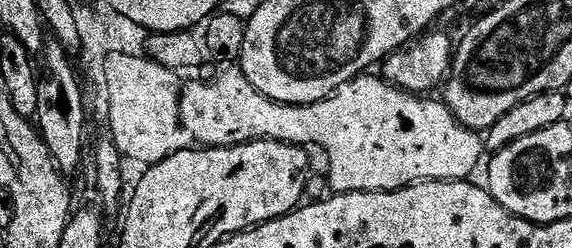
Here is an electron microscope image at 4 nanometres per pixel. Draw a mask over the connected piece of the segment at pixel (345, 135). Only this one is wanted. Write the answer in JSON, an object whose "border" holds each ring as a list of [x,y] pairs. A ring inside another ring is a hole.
{"border":[[[224,69],[221,71],[224,71],[221,73],[220,76],[217,77],[217,79],[212,79],[209,81],[209,83],[188,83],[185,82],[183,84],[181,93],[180,93],[180,125],[181,128],[185,132],[188,131],[190,134],[193,135],[194,138],[197,139],[197,144],[203,145],[205,148],[209,147],[237,147],[240,143],[252,143],[255,139],[273,139],[275,143],[294,143],[297,144],[305,149],[311,148],[311,143],[313,143],[316,147],[321,147],[322,150],[325,151],[326,154],[328,154],[328,171],[326,170],[326,178],[328,181],[328,186],[331,188],[333,192],[336,193],[343,193],[346,191],[397,191],[398,189],[402,189],[403,187],[410,187],[414,183],[422,183],[425,181],[464,181],[469,178],[468,175],[471,173],[472,170],[475,169],[476,166],[480,163],[480,158],[483,157],[483,155],[486,155],[486,143],[483,138],[477,132],[472,131],[468,127],[463,127],[463,125],[460,124],[459,121],[456,120],[454,117],[454,113],[450,113],[450,109],[448,106],[443,103],[443,101],[437,101],[436,103],[434,100],[432,100],[432,97],[421,97],[419,94],[416,93],[409,93],[401,88],[393,87],[391,83],[385,81],[383,78],[377,77],[375,79],[374,76],[372,76],[372,73],[365,73],[363,75],[357,75],[355,79],[350,80],[349,83],[343,83],[342,86],[339,87],[338,90],[333,91],[331,95],[328,96],[327,99],[323,99],[322,101],[318,101],[317,103],[279,103],[278,101],[274,101],[270,97],[266,97],[262,93],[258,93],[258,89],[254,89],[254,85],[250,85],[250,81],[248,80],[245,75],[239,71],[239,69],[232,69],[232,71],[226,71],[230,69]]]}

